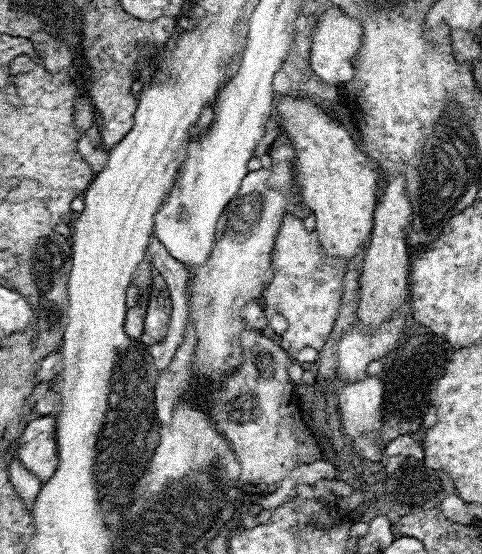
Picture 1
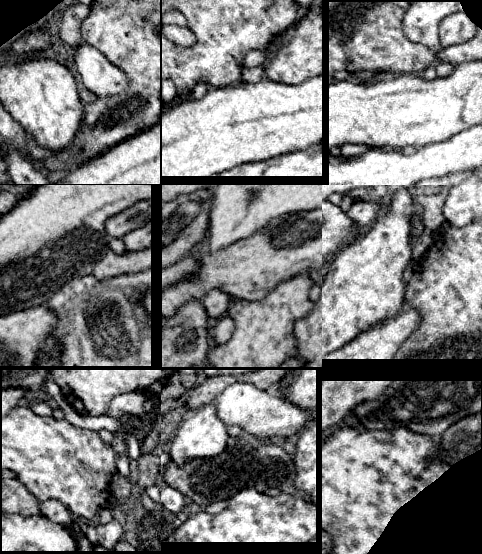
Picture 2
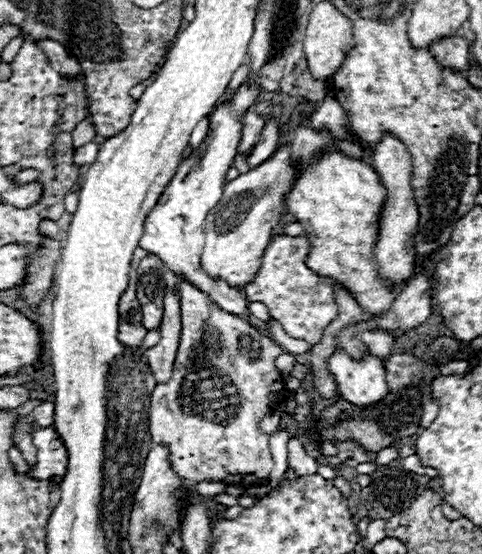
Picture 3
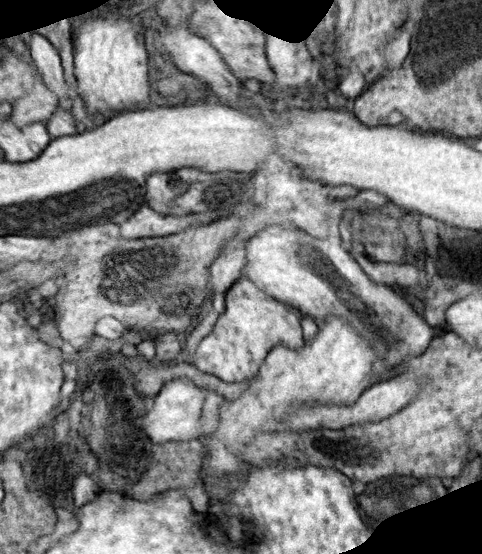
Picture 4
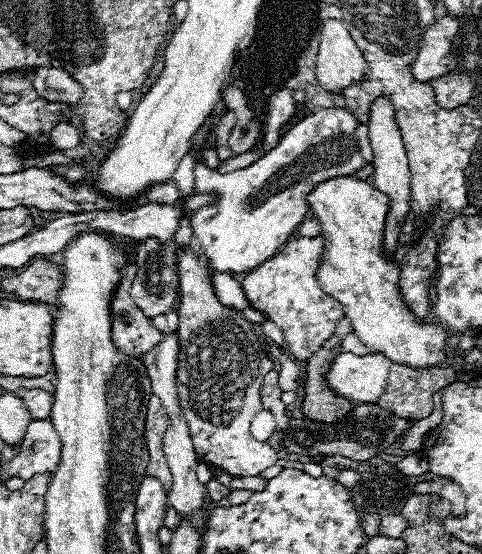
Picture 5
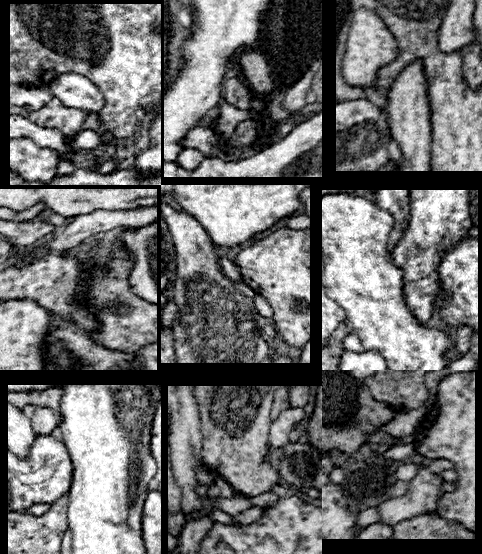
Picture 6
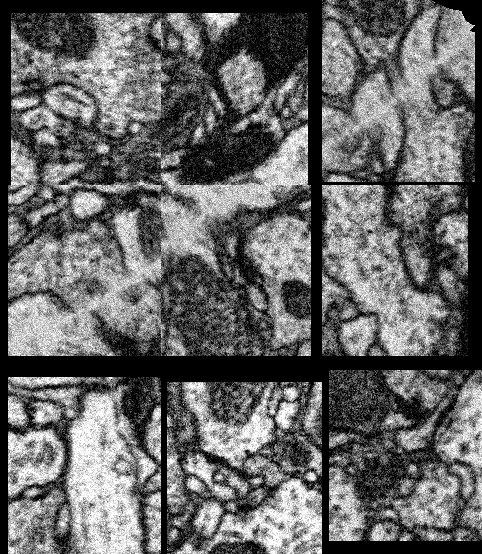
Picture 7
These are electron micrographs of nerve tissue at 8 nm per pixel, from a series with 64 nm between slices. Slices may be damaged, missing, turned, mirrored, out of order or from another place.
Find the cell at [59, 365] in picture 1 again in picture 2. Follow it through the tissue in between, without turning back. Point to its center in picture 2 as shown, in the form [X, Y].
[23, 175]

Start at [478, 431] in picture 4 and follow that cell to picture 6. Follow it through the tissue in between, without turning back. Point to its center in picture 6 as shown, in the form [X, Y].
[477, 69]

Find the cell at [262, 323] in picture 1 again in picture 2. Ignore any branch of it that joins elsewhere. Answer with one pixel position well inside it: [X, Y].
[215, 304]

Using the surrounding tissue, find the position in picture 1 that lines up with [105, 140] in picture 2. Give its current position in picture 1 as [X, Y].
[57, 290]

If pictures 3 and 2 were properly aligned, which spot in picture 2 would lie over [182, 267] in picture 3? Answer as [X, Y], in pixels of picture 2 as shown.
[222, 232]

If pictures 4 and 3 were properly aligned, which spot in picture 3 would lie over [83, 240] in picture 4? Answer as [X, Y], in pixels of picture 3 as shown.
[159, 426]

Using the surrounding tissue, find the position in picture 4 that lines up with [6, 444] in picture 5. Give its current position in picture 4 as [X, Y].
[12, 106]

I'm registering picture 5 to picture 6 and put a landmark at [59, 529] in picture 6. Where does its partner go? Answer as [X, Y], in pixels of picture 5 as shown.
[38, 505]

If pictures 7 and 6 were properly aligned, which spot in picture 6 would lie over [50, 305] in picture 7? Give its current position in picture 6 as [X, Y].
[33, 309]

